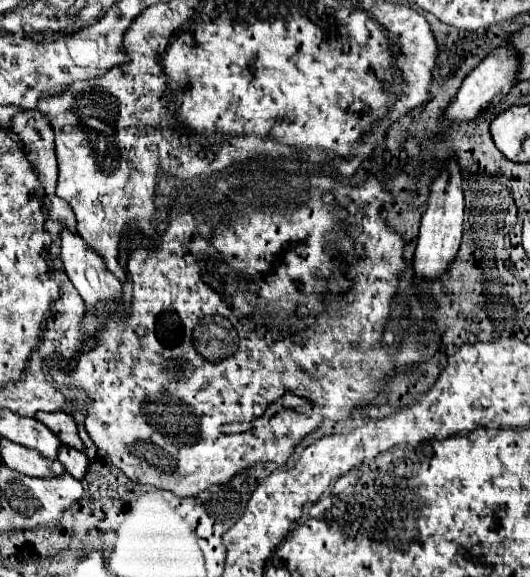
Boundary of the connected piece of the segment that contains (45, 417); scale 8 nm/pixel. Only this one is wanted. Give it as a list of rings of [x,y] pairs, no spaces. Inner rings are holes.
[[[38,412],[34,418],[44,422],[60,438],[60,442],[64,446],[84,450],[84,444],[78,436],[78,426],[76,426],[72,414],[66,414],[66,412]]]

